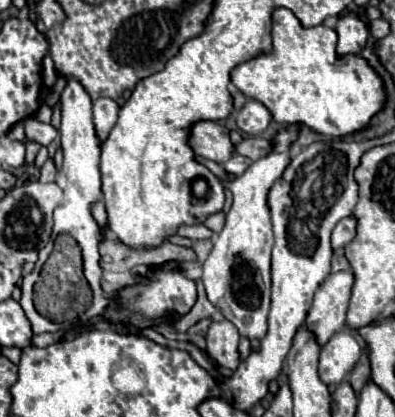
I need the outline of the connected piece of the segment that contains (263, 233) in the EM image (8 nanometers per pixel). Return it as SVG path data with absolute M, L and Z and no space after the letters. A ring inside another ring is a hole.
M288 126L272 142L274 148L264 158L256 160L242 176L228 184L234 194L234 204L226 214L226 224L220 234L214 236L214 246L204 262L202 282L208 300L220 308L226 320L230 320L240 336L248 340L260 340L268 332L268 308L270 308L270 252L274 246L270 212L266 204L268 190L282 176L290 162L290 144L296 140L296 128Z

